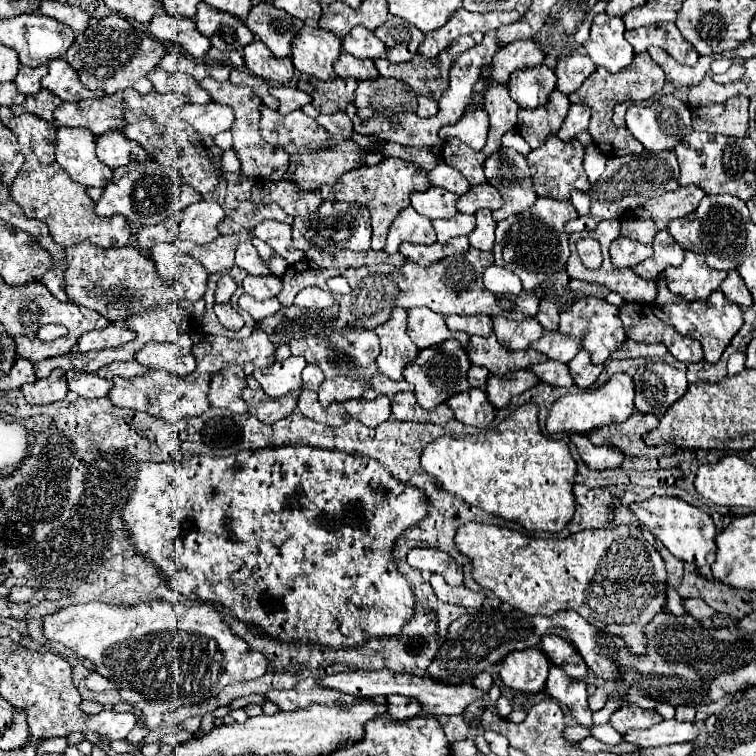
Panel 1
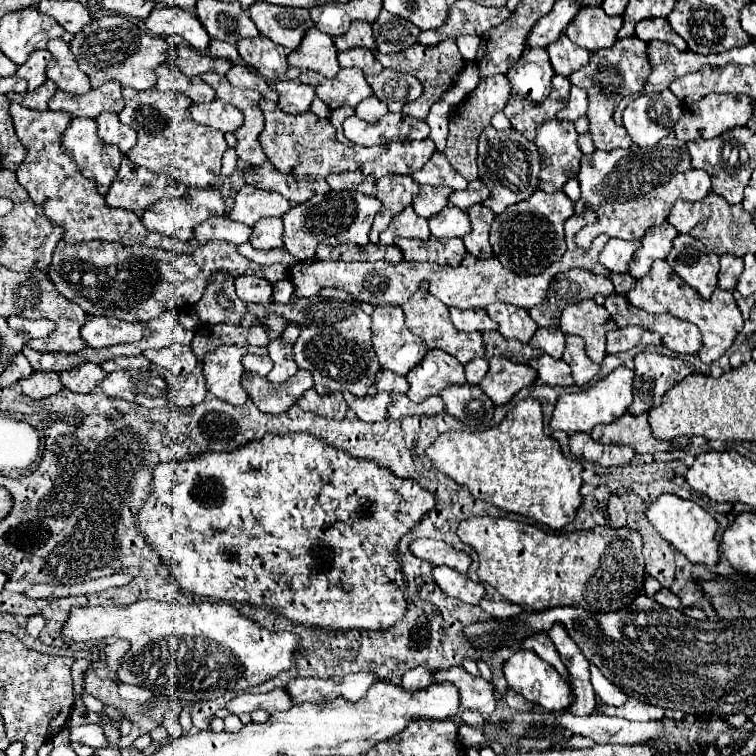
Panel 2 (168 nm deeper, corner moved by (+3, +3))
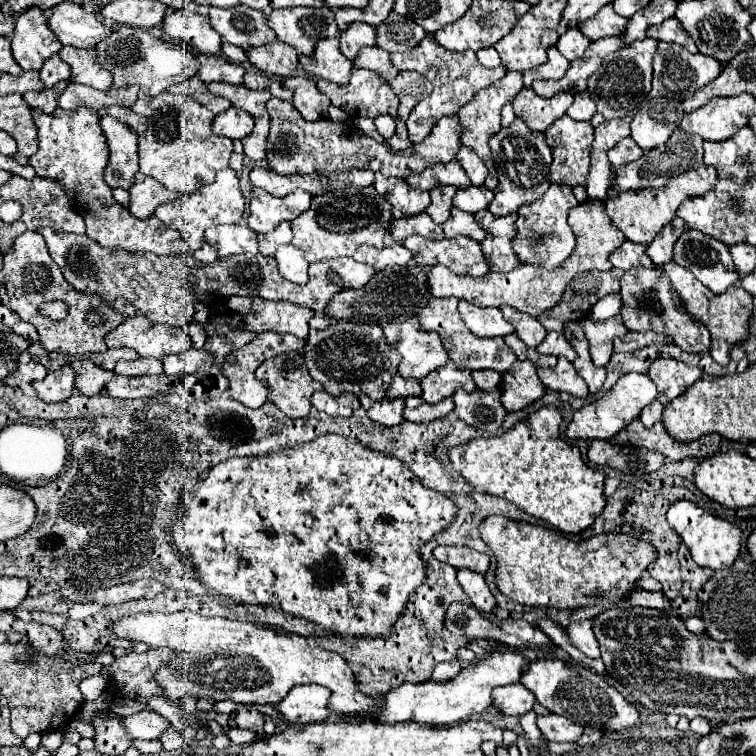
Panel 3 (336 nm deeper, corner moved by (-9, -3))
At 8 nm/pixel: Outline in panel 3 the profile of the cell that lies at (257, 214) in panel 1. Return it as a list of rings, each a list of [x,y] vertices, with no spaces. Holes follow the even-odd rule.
[[[254,189],[250,197],[248,227],[256,233],[268,233],[280,221],[292,221],[300,213],[308,211],[310,199],[312,197],[302,189],[296,189],[286,197],[274,197],[264,189]]]

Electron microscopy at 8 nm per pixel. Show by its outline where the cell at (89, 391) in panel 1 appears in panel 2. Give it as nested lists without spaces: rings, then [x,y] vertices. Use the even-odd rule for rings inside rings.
[[[84,363],[84,365],[78,365],[74,369],[68,369],[68,371],[62,371],[60,373],[60,379],[62,379],[62,385],[74,393],[90,393],[94,391],[100,381],[106,377],[104,369],[96,363]]]

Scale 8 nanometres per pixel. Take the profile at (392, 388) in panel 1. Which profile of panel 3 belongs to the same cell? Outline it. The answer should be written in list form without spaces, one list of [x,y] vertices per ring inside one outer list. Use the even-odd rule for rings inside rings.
[[[396,375],[388,387],[388,393],[386,393],[386,399],[406,399],[410,395],[422,395],[422,389],[420,389],[420,383],[416,379],[404,379],[400,375]]]

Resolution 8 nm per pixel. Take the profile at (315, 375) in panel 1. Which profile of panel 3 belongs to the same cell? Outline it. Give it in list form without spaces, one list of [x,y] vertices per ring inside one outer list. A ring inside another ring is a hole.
[[[284,353],[280,357],[266,359],[258,369],[256,369],[256,379],[268,387],[268,399],[288,417],[298,419],[306,417],[310,411],[310,397],[314,391],[320,391],[322,385],[314,381],[306,369],[304,355],[302,353]]]

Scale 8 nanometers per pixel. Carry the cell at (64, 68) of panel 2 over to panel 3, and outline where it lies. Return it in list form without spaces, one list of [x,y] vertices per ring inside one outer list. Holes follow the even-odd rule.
[[[62,47],[58,51],[60,59],[64,63],[70,65],[72,75],[70,81],[72,83],[80,83],[80,85],[88,85],[92,89],[100,89],[106,91],[112,85],[112,75],[102,69],[100,65],[96,65],[96,51],[94,49],[76,49],[76,47]]]

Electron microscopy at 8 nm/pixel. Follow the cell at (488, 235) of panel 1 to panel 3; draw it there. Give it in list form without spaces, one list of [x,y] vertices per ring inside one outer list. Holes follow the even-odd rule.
[[[486,209],[476,213],[474,217],[476,217],[476,223],[486,231],[486,239],[482,241],[482,251],[490,269],[492,271],[516,269],[520,263],[516,261],[516,255],[512,253],[512,247],[510,247],[510,241],[516,233],[516,227],[514,227],[516,213],[506,217],[496,217]]]

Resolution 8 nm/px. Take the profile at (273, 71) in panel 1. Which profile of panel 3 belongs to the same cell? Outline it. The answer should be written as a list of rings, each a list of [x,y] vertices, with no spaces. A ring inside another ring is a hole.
[[[274,41],[270,45],[260,45],[260,47],[250,47],[246,51],[250,63],[266,73],[266,75],[274,75],[274,77],[290,77],[296,73],[298,69],[298,55],[296,49]]]

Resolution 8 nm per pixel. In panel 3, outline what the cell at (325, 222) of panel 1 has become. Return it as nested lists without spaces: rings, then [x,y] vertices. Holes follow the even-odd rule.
[[[346,187],[334,193],[326,193],[326,195],[318,195],[312,199],[312,205],[306,213],[302,213],[300,217],[296,217],[292,221],[292,245],[296,245],[298,249],[302,249],[306,253],[306,261],[314,263],[314,261],[326,261],[326,259],[334,259],[334,257],[352,257],[352,253],[362,245],[370,245],[376,249],[382,249],[384,243],[384,235],[386,235],[386,225],[390,221],[390,211],[392,207],[388,205],[388,201],[384,197],[380,197],[376,193],[374,187]]]

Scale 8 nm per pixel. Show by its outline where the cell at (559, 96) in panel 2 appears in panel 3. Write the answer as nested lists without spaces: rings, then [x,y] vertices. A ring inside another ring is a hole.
[[[522,89],[512,101],[514,113],[524,119],[530,129],[546,131],[556,119],[566,115],[566,109],[572,105],[572,93],[556,93],[550,99],[542,99],[534,93],[534,89]]]

